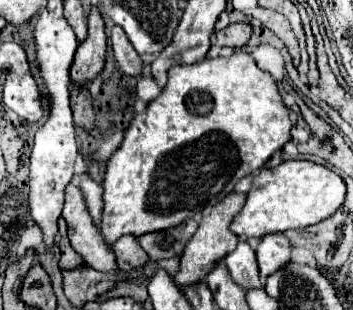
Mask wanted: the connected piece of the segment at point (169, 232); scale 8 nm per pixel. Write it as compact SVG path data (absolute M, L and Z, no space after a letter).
M185 220L183 224L179 224L175 228L167 228L163 232L153 232L147 236L139 236L137 242L147 252L147 256L153 260L171 258L171 256L177 256L183 252L185 244L189 242L189 238L193 236L195 230L197 230L197 222Z

